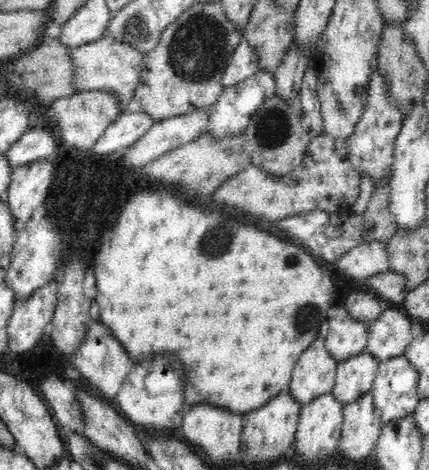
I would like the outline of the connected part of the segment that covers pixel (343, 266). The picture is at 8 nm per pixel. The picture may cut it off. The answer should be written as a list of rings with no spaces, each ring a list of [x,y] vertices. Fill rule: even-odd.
[[[363,242],[351,248],[334,262],[335,266],[353,280],[365,280],[389,270],[389,255],[383,242]]]

